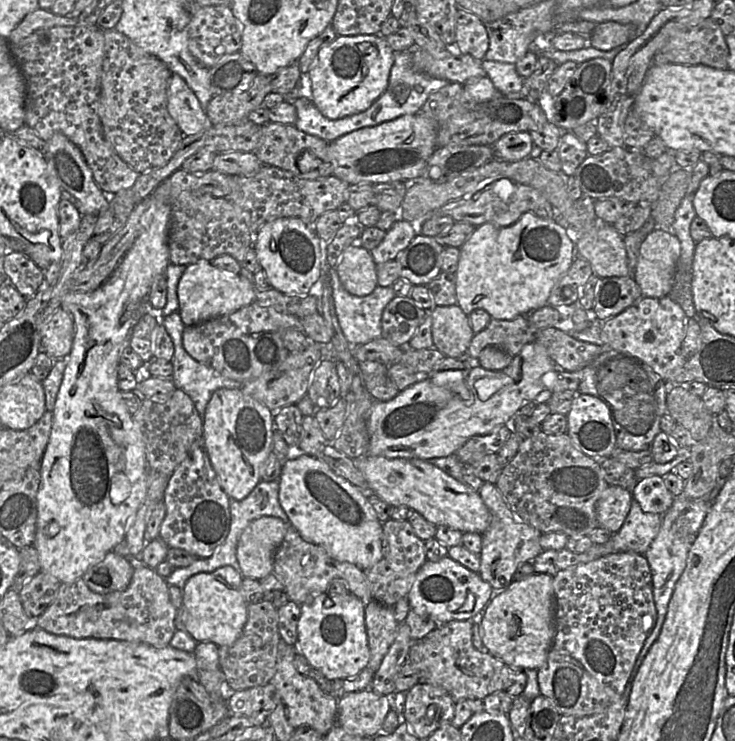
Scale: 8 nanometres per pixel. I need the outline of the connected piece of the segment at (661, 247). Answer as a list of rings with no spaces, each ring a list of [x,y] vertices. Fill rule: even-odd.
[[[655,229],[645,237],[634,272],[634,280],[643,296],[662,298],[669,295],[680,253],[680,241],[671,232]]]

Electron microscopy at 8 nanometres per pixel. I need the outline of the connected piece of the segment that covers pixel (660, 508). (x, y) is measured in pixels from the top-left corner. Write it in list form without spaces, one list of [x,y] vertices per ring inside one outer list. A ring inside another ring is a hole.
[[[650,476],[639,480],[631,494],[644,512],[660,515],[664,515],[671,508],[675,499],[662,476]]]

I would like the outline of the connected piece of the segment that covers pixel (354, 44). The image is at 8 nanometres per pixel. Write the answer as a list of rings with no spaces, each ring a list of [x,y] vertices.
[[[380,34],[339,35],[331,44],[319,50],[308,75],[311,80],[313,104],[324,117],[336,120],[364,112],[385,92],[394,63],[394,51],[385,37]]]

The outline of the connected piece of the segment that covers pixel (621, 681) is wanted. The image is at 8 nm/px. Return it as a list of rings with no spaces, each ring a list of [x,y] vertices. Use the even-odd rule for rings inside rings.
[[[634,552],[612,553],[597,560],[572,566],[566,570],[560,571],[553,577],[553,591],[555,606],[555,637],[548,653],[546,663],[537,670],[540,693],[554,703],[561,716],[584,717],[600,713],[622,698],[637,657],[646,638],[657,622],[657,610],[654,601],[653,580],[649,562],[644,554],[637,554]]]

